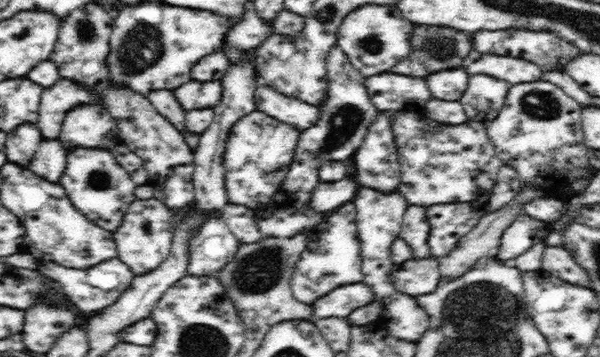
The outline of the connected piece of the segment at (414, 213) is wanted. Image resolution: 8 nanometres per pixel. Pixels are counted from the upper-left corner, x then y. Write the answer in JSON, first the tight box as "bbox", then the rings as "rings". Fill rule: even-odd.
{"bbox":[399,206,431,259],"rings":[[[409,206],[403,216],[399,236],[407,242],[413,251],[413,259],[424,259],[431,256],[427,242],[429,238],[429,222],[427,210],[423,206]]]}

